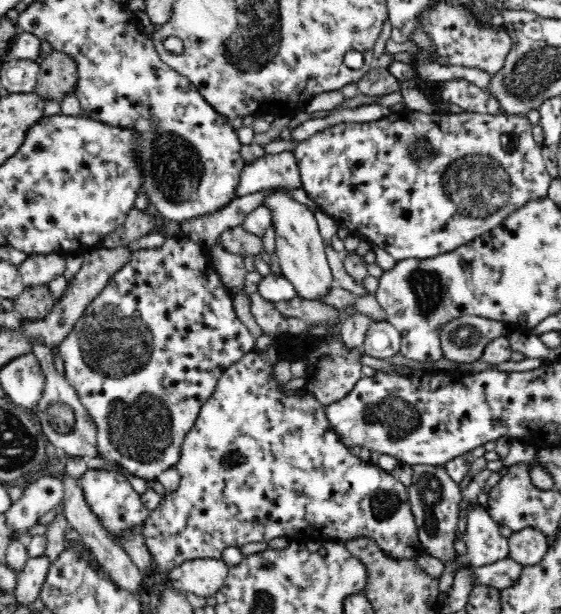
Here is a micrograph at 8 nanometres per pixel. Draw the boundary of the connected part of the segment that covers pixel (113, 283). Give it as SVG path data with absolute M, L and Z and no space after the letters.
M186 235L165 237L165 241L158 247L140 248L131 250L129 260L105 282L103 290L89 303L85 312L78 318L75 326L58 344L65 366L65 378L79 396L83 407L89 412L97 430L97 453L101 458L119 465L123 470L147 480L157 479L159 474L168 468L174 467L181 456L182 445L189 430L193 428L200 409L213 395L217 380L225 370L237 363L243 354L248 354L255 348L256 338L249 328L237 317L233 308L232 291L223 284L219 273L214 268L206 246L191 240Z

